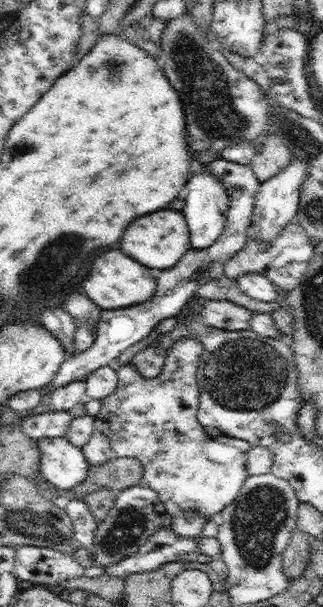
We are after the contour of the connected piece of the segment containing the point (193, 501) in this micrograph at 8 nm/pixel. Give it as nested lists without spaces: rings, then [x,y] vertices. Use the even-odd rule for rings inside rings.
[[[195,337],[179,339],[167,353],[164,367],[156,377],[146,379],[130,362],[117,367],[117,386],[112,394],[103,397],[101,408],[94,416],[94,431],[89,442],[81,448],[89,465],[102,465],[109,459],[133,457],[143,465],[143,484],[153,489],[172,516],[183,515],[187,511],[199,511],[209,520],[218,520],[221,511],[237,498],[245,479],[245,459],[252,447],[247,441],[238,438],[211,437],[197,420],[199,408],[199,385],[197,367],[203,347]]]

